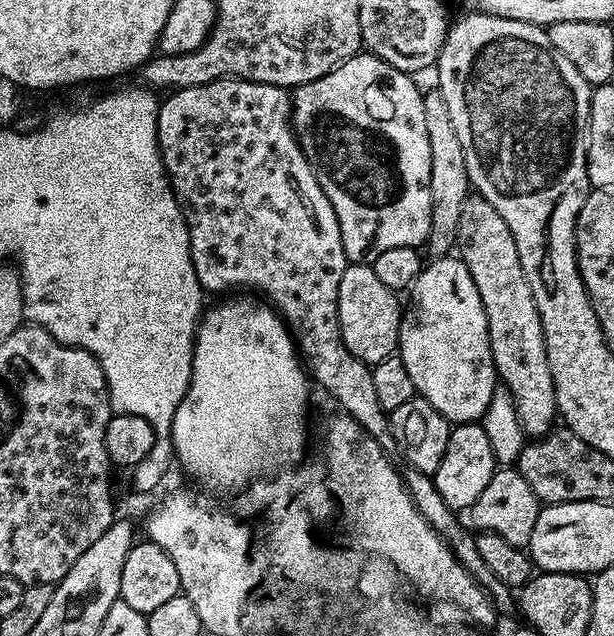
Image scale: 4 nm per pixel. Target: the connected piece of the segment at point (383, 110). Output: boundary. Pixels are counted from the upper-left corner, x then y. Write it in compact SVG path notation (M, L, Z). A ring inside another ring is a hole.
M358 53L340 63L335 69L331 69L331 73L292 88L291 126L293 134L297 136L299 145L323 189L323 193L327 193L327 201L331 201L331 209L335 209L335 217L339 221L339 233L343 237L345 258L349 263L368 264L376 255L384 253L386 249L420 248L429 238L431 229L431 145L427 145L427 124L423 121L425 96L422 88L419 89L413 84L413 79L412 74L395 69L378 55Z

